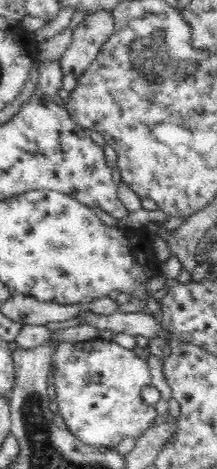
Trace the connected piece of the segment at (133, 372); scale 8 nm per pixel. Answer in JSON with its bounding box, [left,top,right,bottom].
[49,337,158,449]

